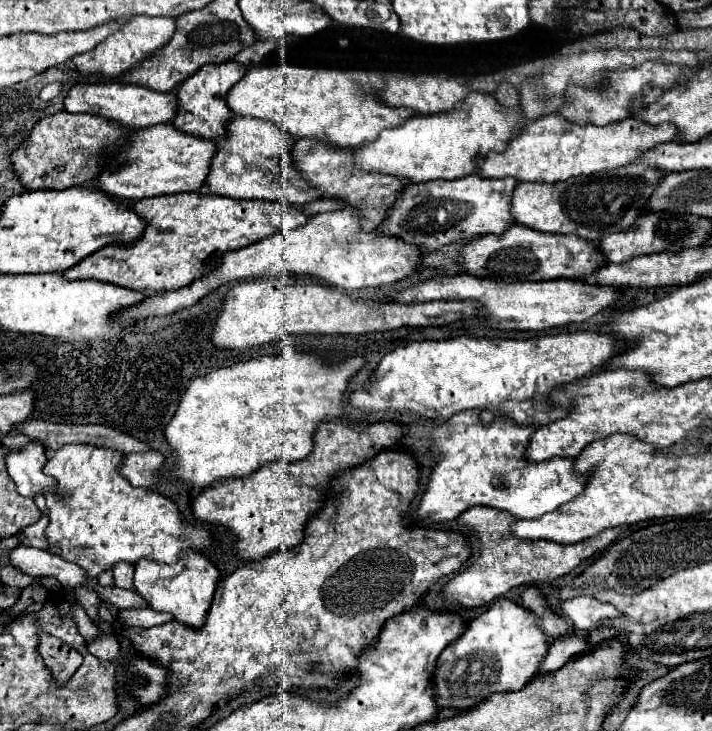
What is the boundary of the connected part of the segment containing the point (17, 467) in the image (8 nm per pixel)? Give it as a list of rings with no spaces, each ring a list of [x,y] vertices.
[[[29,443],[29,445],[25,445],[23,451],[19,451],[19,453],[9,453],[9,455],[7,455],[7,471],[9,471],[9,477],[13,479],[19,495],[35,499],[37,495],[45,495],[45,489],[55,489],[53,479],[43,473],[45,461],[47,461],[45,449],[43,449],[39,443]]]

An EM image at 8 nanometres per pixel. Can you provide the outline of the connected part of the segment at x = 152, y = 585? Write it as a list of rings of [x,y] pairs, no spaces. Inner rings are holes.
[[[189,551],[185,559],[167,565],[157,561],[141,559],[135,563],[135,587],[139,595],[149,603],[155,611],[165,611],[175,617],[175,621],[189,625],[193,629],[201,629],[207,617],[207,611],[213,601],[213,593],[219,581],[219,569],[201,553]]]

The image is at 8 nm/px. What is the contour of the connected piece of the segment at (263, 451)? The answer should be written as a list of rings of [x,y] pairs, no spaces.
[[[283,353],[283,355],[277,355],[277,357],[269,357],[269,355],[263,355],[263,357],[257,357],[257,359],[251,359],[251,361],[245,361],[245,363],[237,363],[237,365],[231,365],[231,367],[223,367],[223,369],[217,369],[217,371],[211,371],[209,375],[205,377],[197,377],[195,381],[189,383],[181,403],[179,403],[179,409],[177,413],[173,415],[173,419],[169,421],[169,425],[165,427],[165,437],[169,441],[169,445],[175,449],[177,453],[177,465],[173,469],[173,475],[187,481],[191,487],[199,487],[199,489],[205,489],[209,487],[213,481],[217,479],[223,479],[223,477],[245,477],[249,473],[253,473],[253,469],[259,469],[263,463],[267,461],[301,461],[303,457],[309,455],[309,451],[313,451],[313,435],[319,427],[319,423],[323,421],[329,421],[329,417],[341,417],[343,415],[343,393],[351,381],[351,377],[365,365],[367,361],[363,357],[347,357],[345,361],[341,363],[325,363],[325,359],[313,355],[313,353]]]

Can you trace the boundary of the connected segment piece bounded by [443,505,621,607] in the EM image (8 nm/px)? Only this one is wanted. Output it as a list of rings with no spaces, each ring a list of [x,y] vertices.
[[[477,505],[467,509],[461,517],[461,523],[469,525],[473,531],[479,531],[479,545],[481,545],[481,557],[475,565],[471,565],[465,571],[459,571],[443,591],[443,597],[451,605],[461,607],[479,607],[485,603],[491,603],[499,595],[507,593],[513,587],[529,585],[537,581],[553,581],[569,571],[573,571],[583,559],[595,555],[597,551],[603,551],[609,547],[615,537],[621,533],[621,529],[607,529],[599,533],[597,537],[573,543],[573,545],[553,545],[553,541],[521,541],[509,533],[515,517],[509,517],[509,513],[501,513],[499,509]]]

